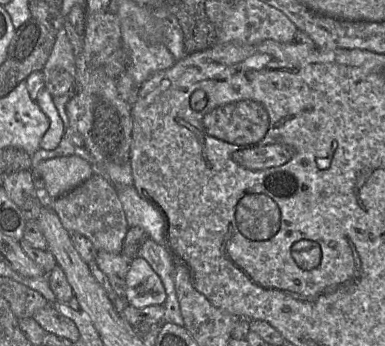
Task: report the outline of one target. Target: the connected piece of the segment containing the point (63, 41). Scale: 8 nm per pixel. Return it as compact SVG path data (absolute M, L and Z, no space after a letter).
M62 29L56 35L53 50L42 69L45 89L52 96L62 96L74 89L76 76L73 46Z

